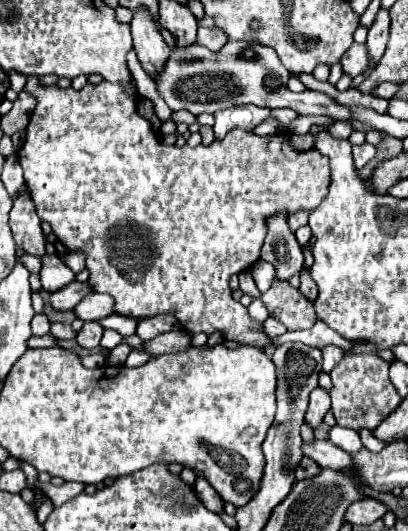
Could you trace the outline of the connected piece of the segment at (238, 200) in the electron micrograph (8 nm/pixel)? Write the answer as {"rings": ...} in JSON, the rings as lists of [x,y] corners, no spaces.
{"rings":[[[27,78],[25,90],[29,90],[37,98],[37,108],[31,116],[29,126],[27,126],[25,142],[17,150],[17,158],[19,158],[19,164],[23,168],[23,176],[25,176],[25,184],[29,188],[29,194],[35,202],[35,206],[37,206],[37,216],[51,224],[53,234],[59,238],[59,242],[67,250],[85,254],[85,264],[87,264],[87,270],[91,274],[89,284],[95,292],[105,292],[115,300],[115,304],[113,304],[115,314],[131,316],[135,320],[151,318],[151,316],[157,316],[157,314],[173,314],[179,320],[179,324],[191,334],[221,332],[221,336],[225,340],[233,340],[233,342],[239,342],[239,344],[257,346],[261,350],[271,346],[271,338],[265,332],[261,332],[263,322],[253,320],[249,316],[247,308],[241,302],[233,300],[231,288],[229,288],[229,276],[251,268],[251,264],[255,264],[259,260],[259,250],[263,246],[263,234],[267,232],[265,230],[265,218],[267,216],[275,214],[275,210],[289,210],[291,214],[301,210],[301,208],[315,210],[323,202],[323,198],[329,192],[329,184],[331,184],[329,158],[323,156],[315,148],[311,148],[307,152],[293,150],[291,144],[289,144],[289,134],[257,136],[257,134],[247,132],[247,130],[231,130],[231,132],[227,132],[227,136],[221,142],[215,140],[211,146],[203,146],[203,144],[197,146],[197,148],[167,146],[161,140],[157,140],[157,134],[153,134],[149,120],[145,120],[141,114],[137,114],[137,104],[131,102],[131,96],[139,96],[139,94],[137,92],[127,94],[121,84],[111,84],[111,82],[105,82],[105,80],[99,82],[99,84],[85,84],[83,90],[73,90],[73,88],[63,90],[63,88],[57,88],[57,86],[43,88],[37,78]]]}

